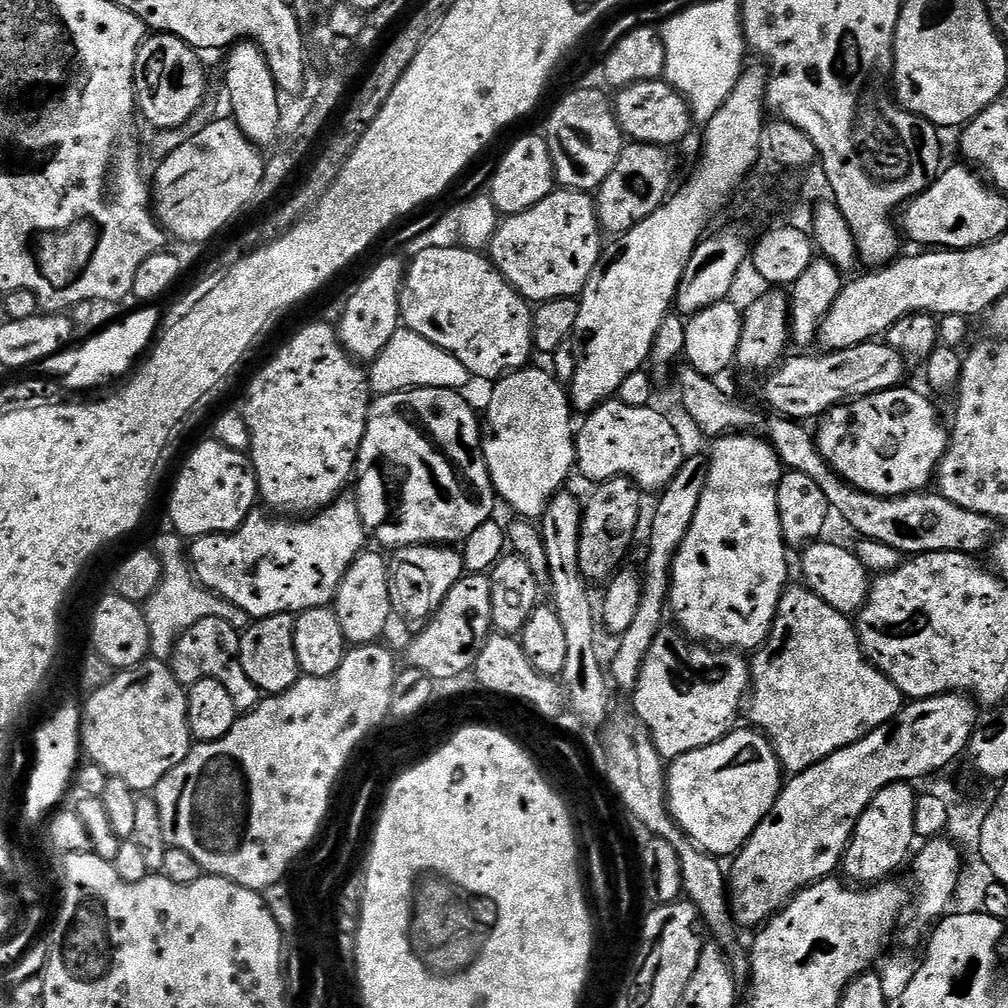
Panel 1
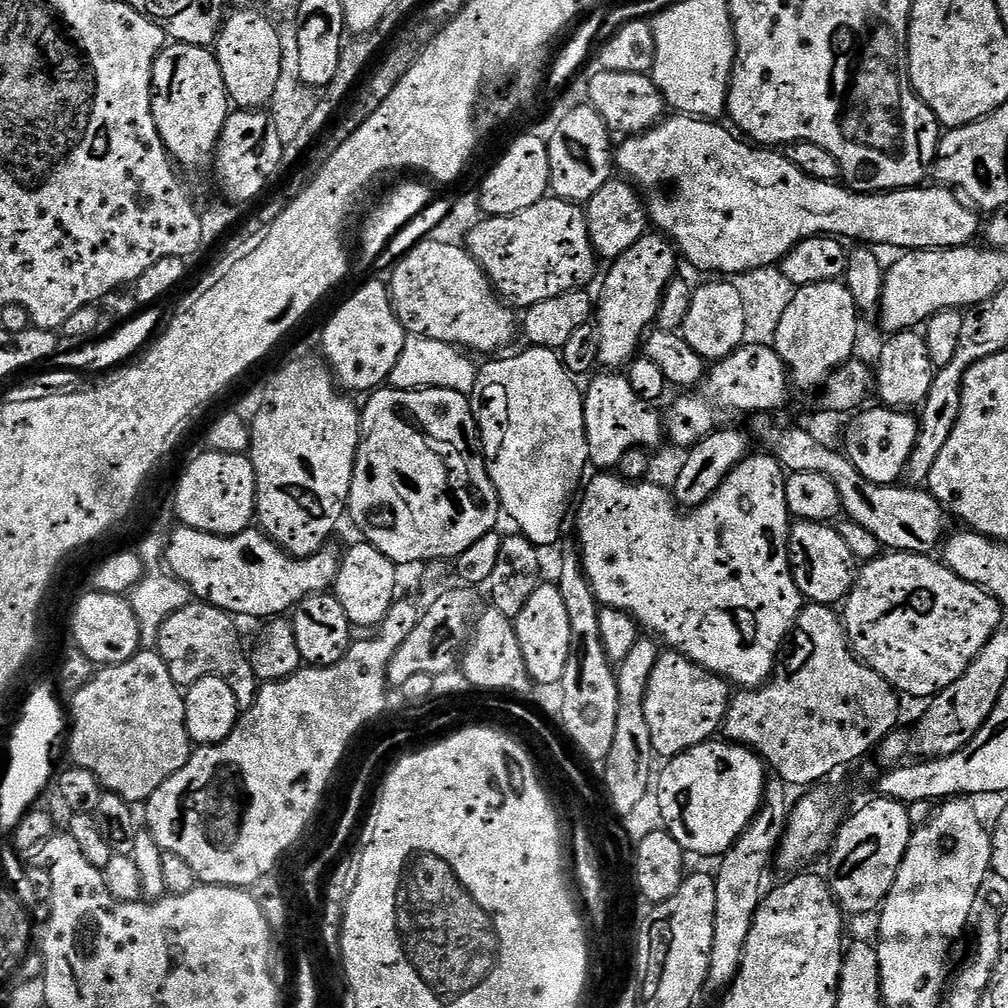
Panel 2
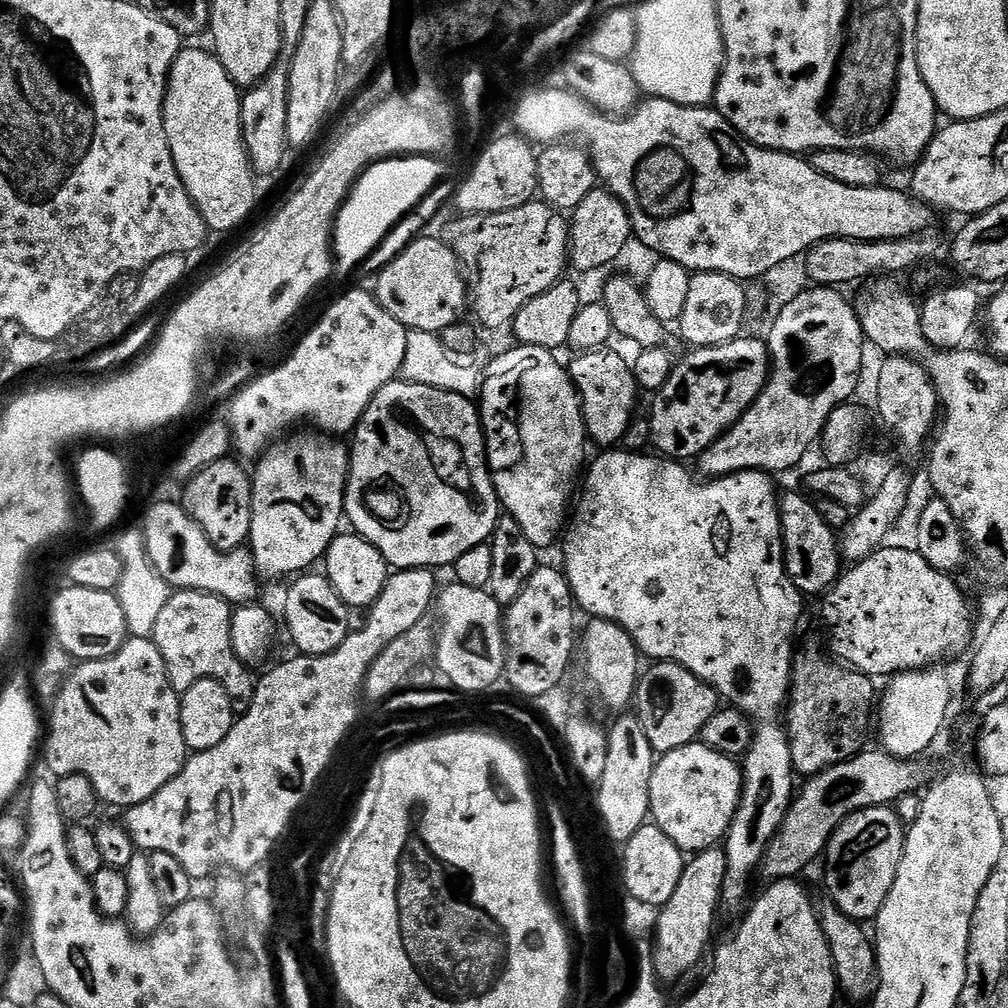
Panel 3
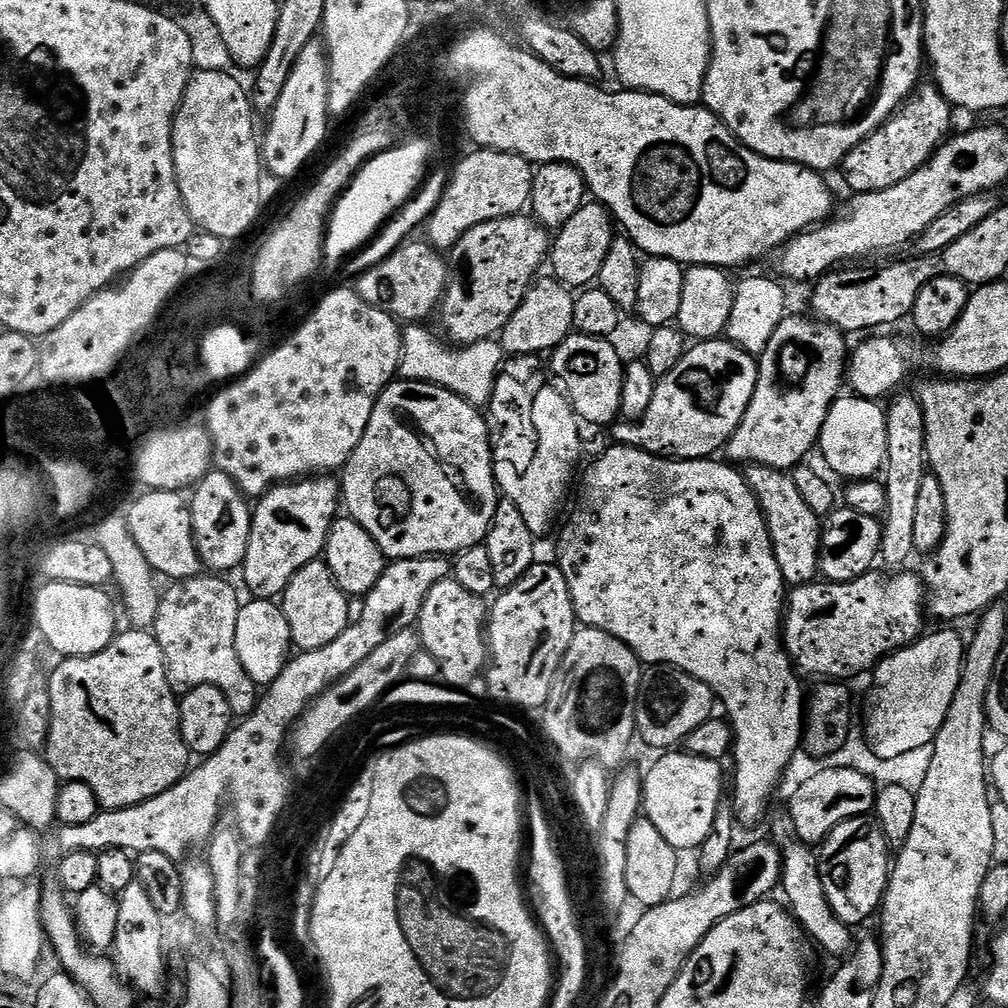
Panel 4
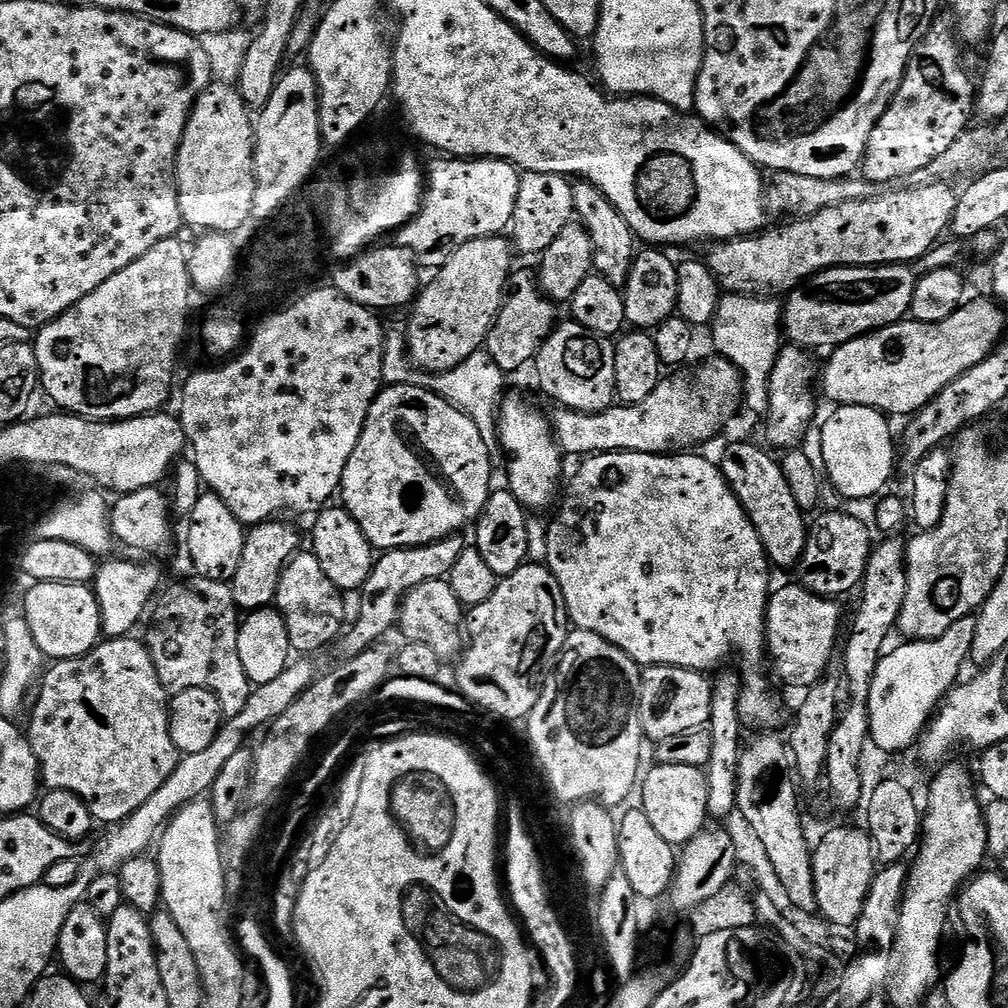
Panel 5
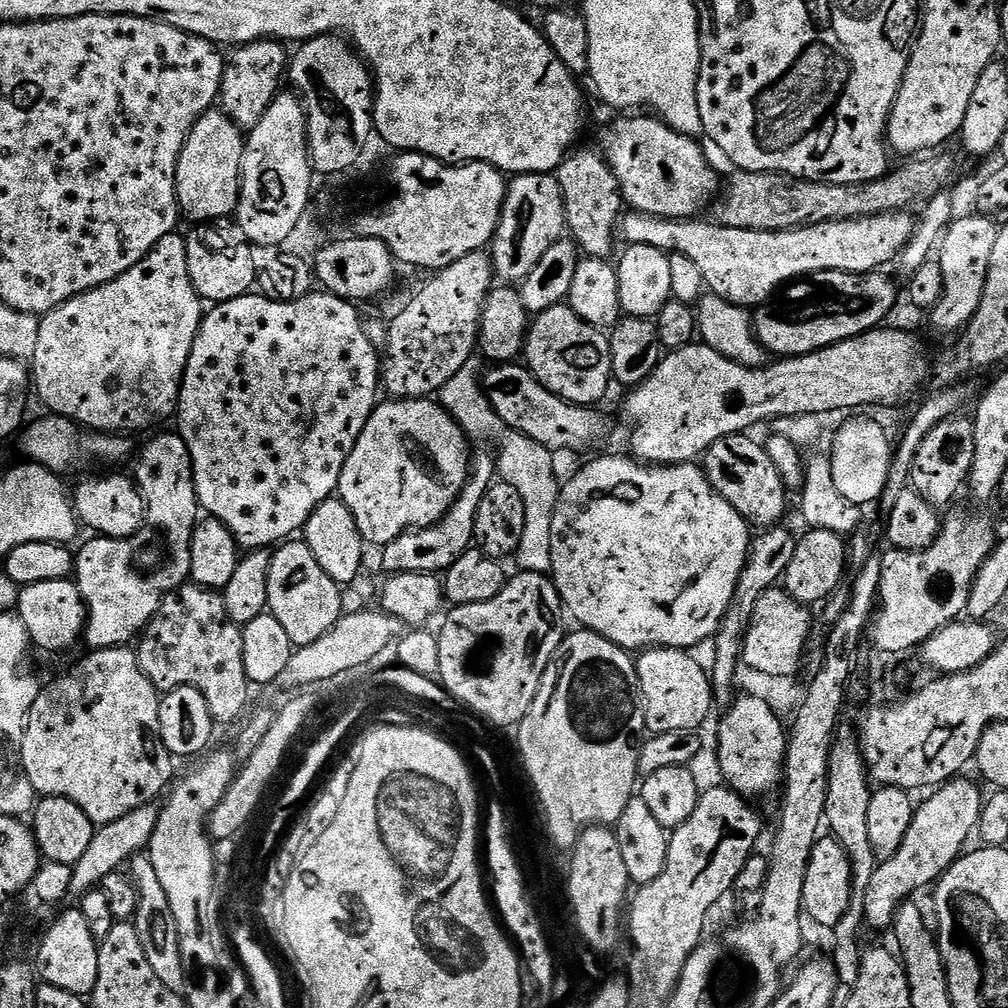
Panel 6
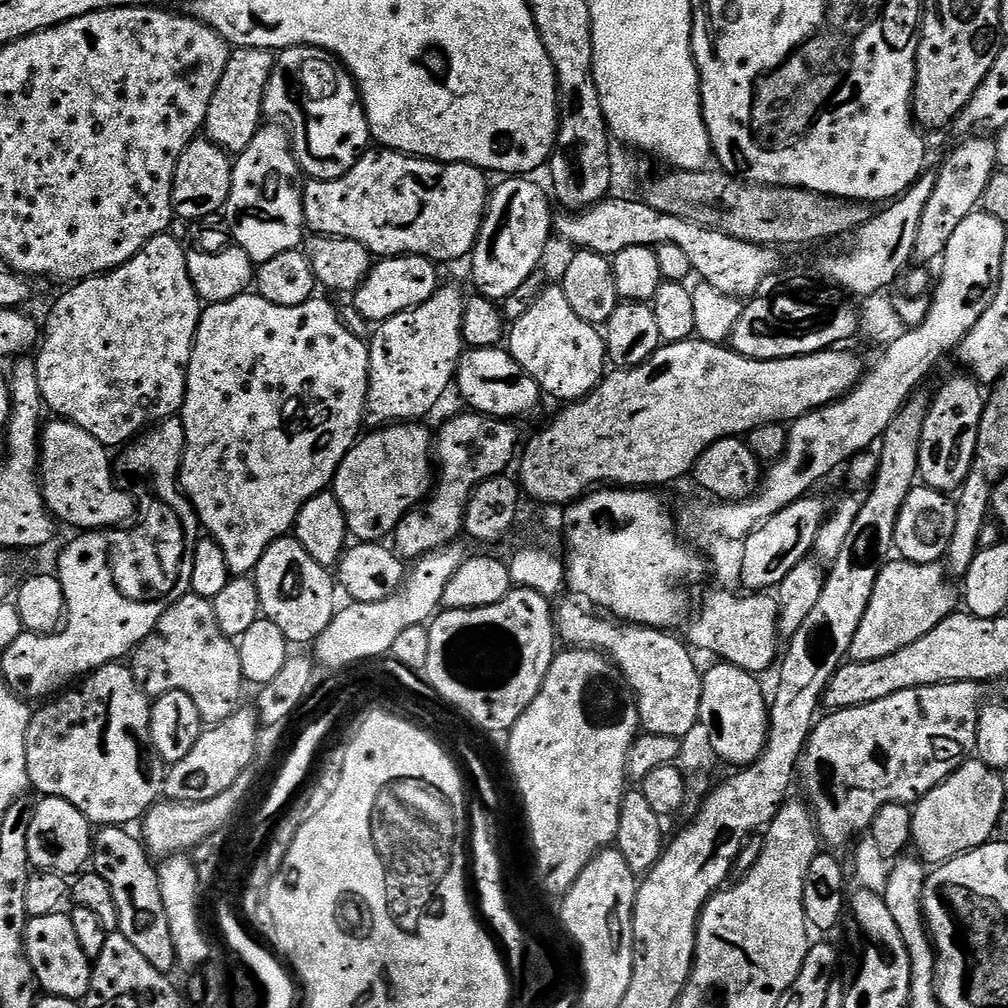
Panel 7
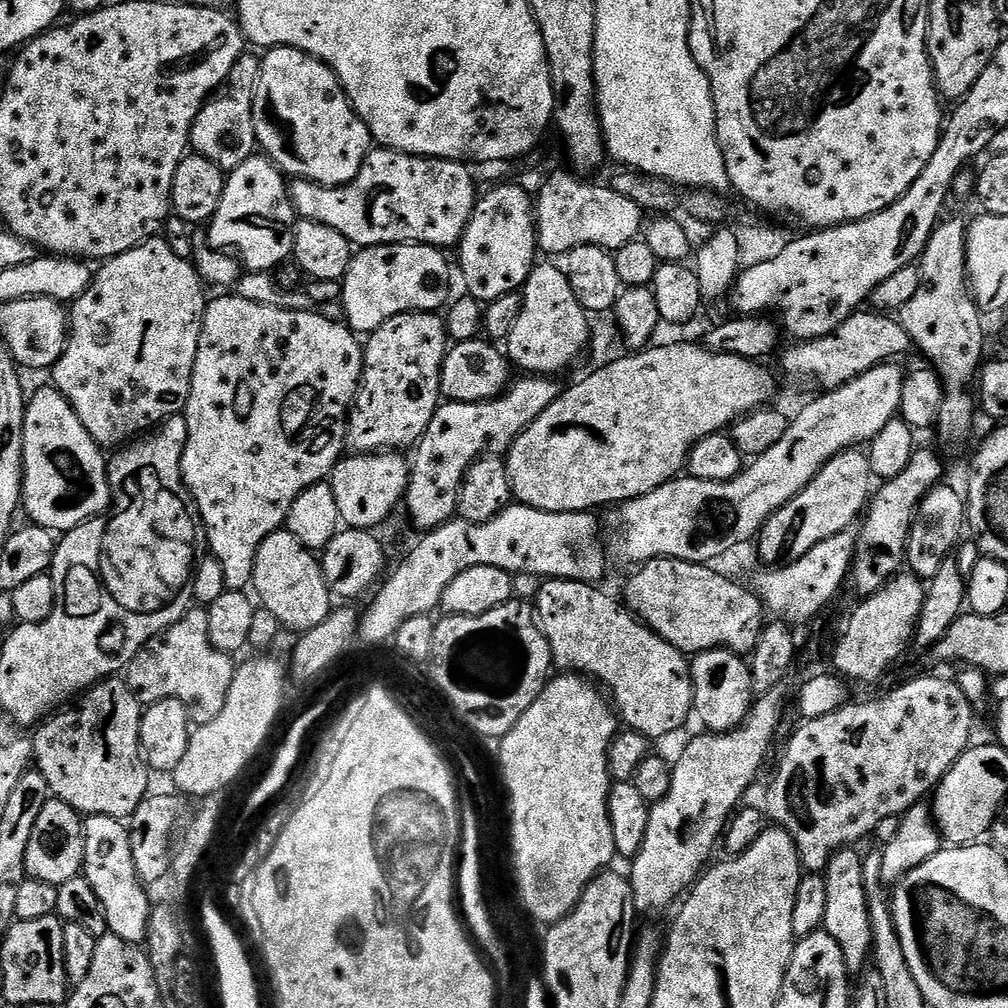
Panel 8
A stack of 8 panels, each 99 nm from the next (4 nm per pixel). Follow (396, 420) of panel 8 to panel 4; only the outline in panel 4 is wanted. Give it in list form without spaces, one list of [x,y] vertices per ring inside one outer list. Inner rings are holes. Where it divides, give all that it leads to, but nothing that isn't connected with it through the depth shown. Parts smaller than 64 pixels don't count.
[[[528,214],[482,222],[466,230],[466,234],[462,234],[459,242],[450,249],[448,285],[444,287],[444,299],[440,301],[438,309],[438,317],[440,316],[441,322],[444,323],[444,332],[449,336],[447,339],[456,346],[467,346],[474,342],[493,339],[504,329],[506,322],[510,322],[514,310],[518,310],[522,298],[537,279],[536,271],[543,264],[545,267],[549,256],[549,229]]]

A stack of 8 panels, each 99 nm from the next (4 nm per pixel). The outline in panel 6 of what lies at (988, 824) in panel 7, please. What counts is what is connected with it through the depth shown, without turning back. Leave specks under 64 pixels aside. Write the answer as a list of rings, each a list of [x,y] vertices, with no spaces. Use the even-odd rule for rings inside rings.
[[[954,778],[941,785],[922,806],[915,809],[914,818],[900,844],[900,848],[888,860],[881,861],[870,878],[864,899],[864,922],[870,929],[891,929],[900,905],[918,888],[933,885],[963,853],[963,846],[971,832],[979,827],[984,794],[964,778]]]

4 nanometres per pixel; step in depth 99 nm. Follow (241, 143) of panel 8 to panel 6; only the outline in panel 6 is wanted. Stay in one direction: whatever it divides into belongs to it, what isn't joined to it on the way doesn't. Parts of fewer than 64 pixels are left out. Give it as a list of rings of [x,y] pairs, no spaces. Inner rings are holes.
[[[255,40],[253,44],[237,47],[233,51],[236,53],[227,57],[218,104],[241,130],[258,126],[258,122],[262,122],[262,114],[266,114],[270,102],[274,102],[281,91],[290,63],[290,52],[284,48],[287,47],[279,40]]]

